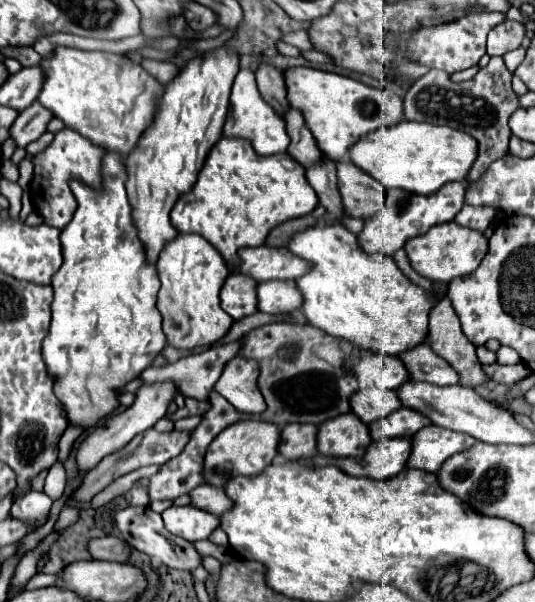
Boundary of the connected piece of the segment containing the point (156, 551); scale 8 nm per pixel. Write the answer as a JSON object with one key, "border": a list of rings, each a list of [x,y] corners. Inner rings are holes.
{"border":[[[130,505],[122,511],[118,511],[116,513],[116,525],[122,533],[122,539],[126,539],[134,549],[146,553],[148,557],[160,559],[160,563],[164,563],[166,567],[192,571],[202,563],[202,555],[194,549],[194,543],[188,543],[182,537],[176,537],[170,531],[166,531],[162,517],[158,513],[154,513],[150,507],[132,507]]]}

